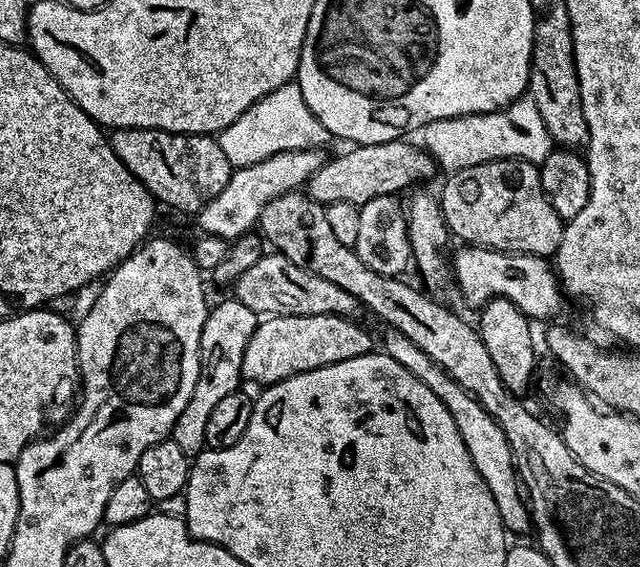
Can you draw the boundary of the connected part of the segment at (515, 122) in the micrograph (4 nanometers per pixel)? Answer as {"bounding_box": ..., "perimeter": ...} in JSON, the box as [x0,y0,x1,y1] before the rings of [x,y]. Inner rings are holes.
{"bounding_box":[419,97,554,173],"perimeter":[[[531,97],[515,99],[511,105],[501,111],[487,111],[481,115],[459,115],[430,121],[425,127],[419,128],[419,135],[423,150],[435,159],[437,168],[444,173],[470,169],[474,165],[482,165],[495,159],[524,159],[527,163],[539,165],[546,161],[546,157],[554,149],[552,138],[546,129],[546,121],[542,121],[542,113],[538,113],[538,105]]]}

